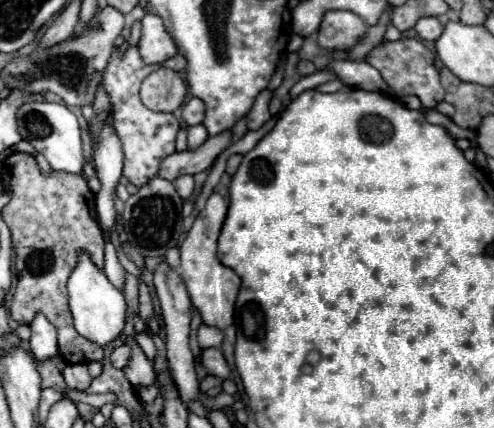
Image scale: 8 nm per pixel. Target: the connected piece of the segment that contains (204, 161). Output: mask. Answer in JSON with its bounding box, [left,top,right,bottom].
[156,129,232,181]

